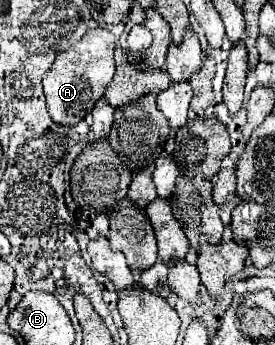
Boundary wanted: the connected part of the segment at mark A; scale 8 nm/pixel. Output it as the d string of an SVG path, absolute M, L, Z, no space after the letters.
M92 28L68 52L56 56L52 68L44 74L42 86L48 104L48 114L56 124L74 126L86 118L104 96L104 90L114 76L114 34L104 28Z

